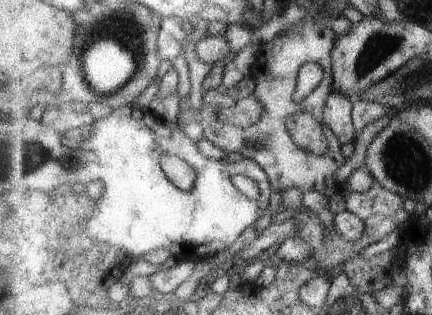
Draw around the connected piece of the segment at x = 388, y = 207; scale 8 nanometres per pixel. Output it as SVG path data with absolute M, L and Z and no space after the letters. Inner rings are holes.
M375 182L369 192L351 192L345 198L345 209L352 211L367 221L375 214L386 216L395 215L403 209L405 199L395 192L385 189L379 182Z

